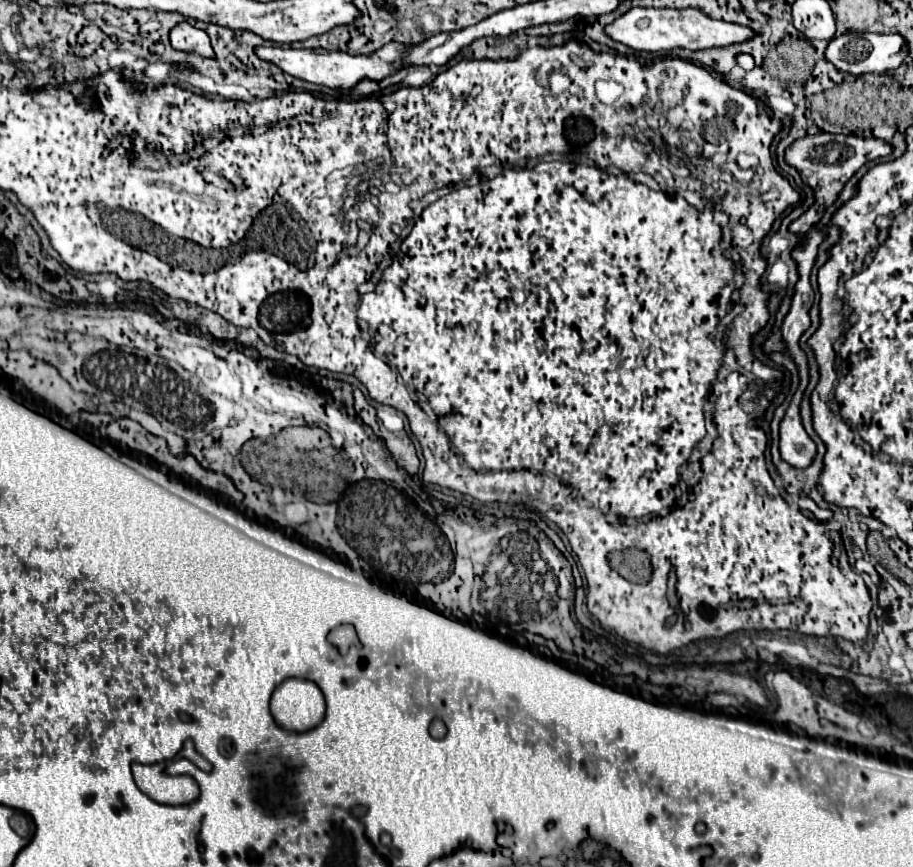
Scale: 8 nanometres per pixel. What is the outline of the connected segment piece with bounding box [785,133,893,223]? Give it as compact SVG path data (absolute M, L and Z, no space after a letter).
M819 133L819 135L809 135L803 137L799 141L795 141L787 153L785 159L791 167L799 169L803 183L807 183L809 187L813 187L815 191L815 207L809 209L803 217L809 217L809 221L815 217L815 223L819 223L819 219L823 217L825 209L829 205L833 205L839 197L839 193L843 191L845 183L869 161L881 159L885 155L893 153L893 145L883 141L883 139L875 139L875 137L857 137L857 135L829 135L829 133Z

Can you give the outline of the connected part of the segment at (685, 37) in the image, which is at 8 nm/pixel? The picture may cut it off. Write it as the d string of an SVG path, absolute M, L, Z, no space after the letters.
M633 7L619 19L615 19L611 25L605 27L607 35L631 49L637 51L661 51L661 49L689 49L689 51L701 51L701 49L715 49L715 47L727 47L735 43L745 43L749 39L755 39L755 31L751 27L729 23L723 19L713 19L705 15L701 9L643 9Z

